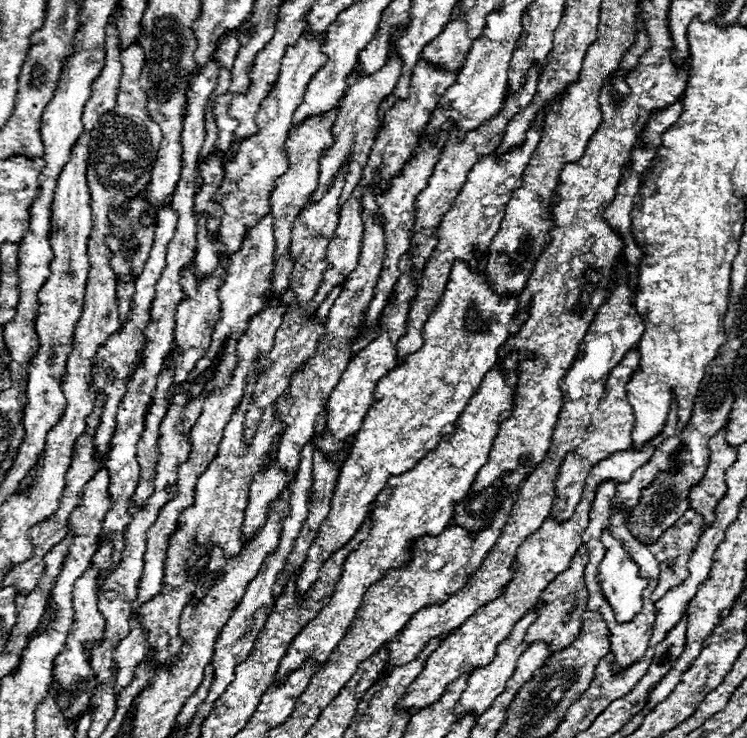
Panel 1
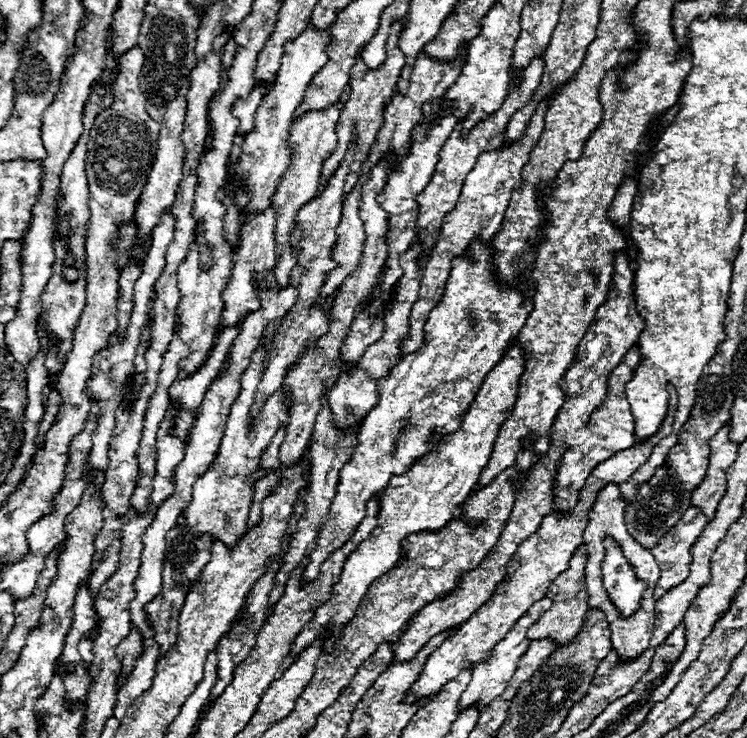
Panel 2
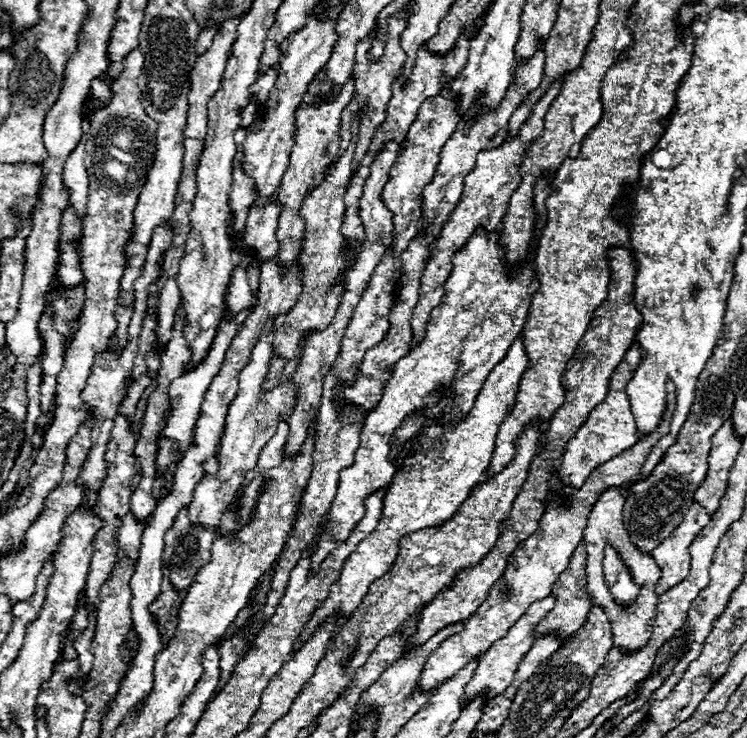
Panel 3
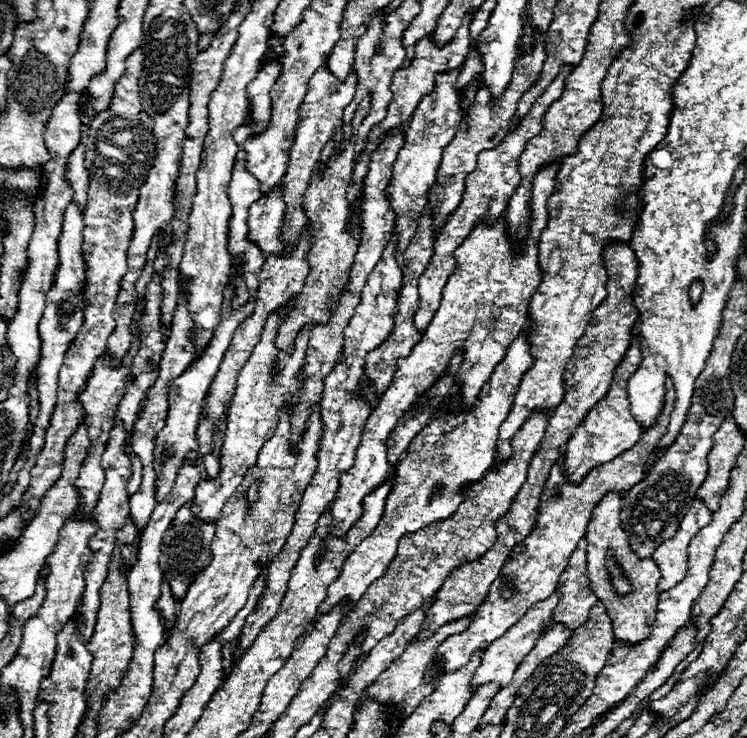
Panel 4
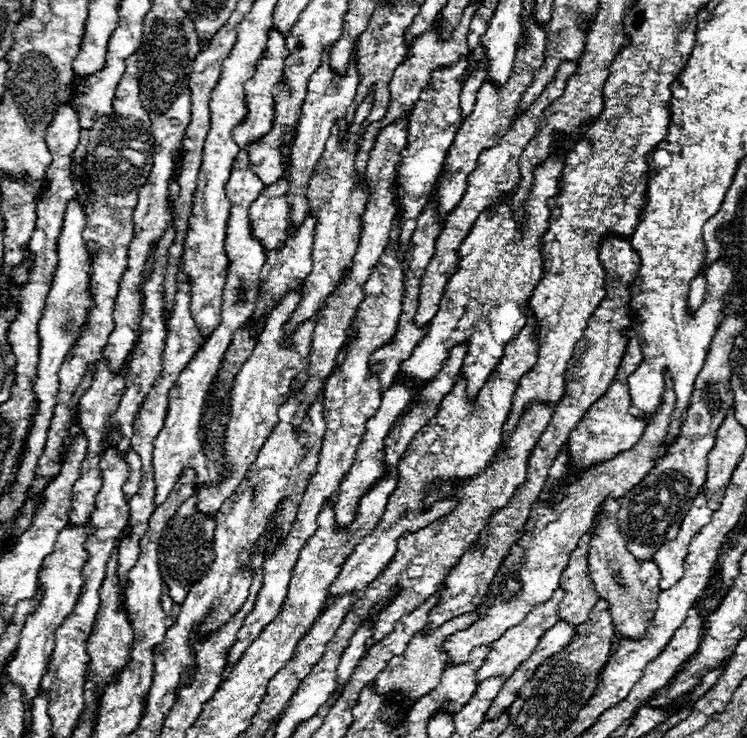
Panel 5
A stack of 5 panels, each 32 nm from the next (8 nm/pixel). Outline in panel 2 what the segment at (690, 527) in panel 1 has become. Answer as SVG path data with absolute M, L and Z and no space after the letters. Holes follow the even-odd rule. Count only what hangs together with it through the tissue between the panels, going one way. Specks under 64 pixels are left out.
M692 506L688 508L688 512L684 512L680 524L676 524L676 528L672 528L672 532L668 532L668 536L664 536L664 540L650 550L662 572L654 588L656 598L688 578L690 548L706 524L708 524L706 514L700 508Z

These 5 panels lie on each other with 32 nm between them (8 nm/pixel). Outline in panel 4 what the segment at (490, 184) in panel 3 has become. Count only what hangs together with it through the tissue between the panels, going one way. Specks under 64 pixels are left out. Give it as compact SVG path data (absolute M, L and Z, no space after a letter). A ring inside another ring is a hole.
M562 66L558 76L548 84L548 88L544 90L544 94L532 104L528 116L524 116L518 126L514 130L510 130L504 140L496 146L496 148L490 148L490 150L484 150L478 154L478 164L476 164L476 170L470 172L466 176L466 190L464 190L464 196L458 204L458 208L448 216L446 224L442 226L436 242L434 242L434 256L430 258L426 270L424 270L424 276L420 278L420 302L418 302L418 310L414 314L414 326L424 332L426 326L430 324L434 312L438 310L438 304L440 304L440 298L442 298L442 290L444 290L444 284L446 280L452 276L452 272L456 270L456 258L454 258L454 250L470 236L472 228L476 226L476 222L480 218L492 222L496 216L500 216L500 212L508 206L508 200L510 196L514 194L514 190L518 188L520 184L520 172L518 172L518 158L520 154L524 152L526 144L530 138L534 138L536 134L540 134L542 130L542 116L544 112L548 110L548 106L562 94L564 90L564 84L566 84L566 78L572 74L572 66Z

